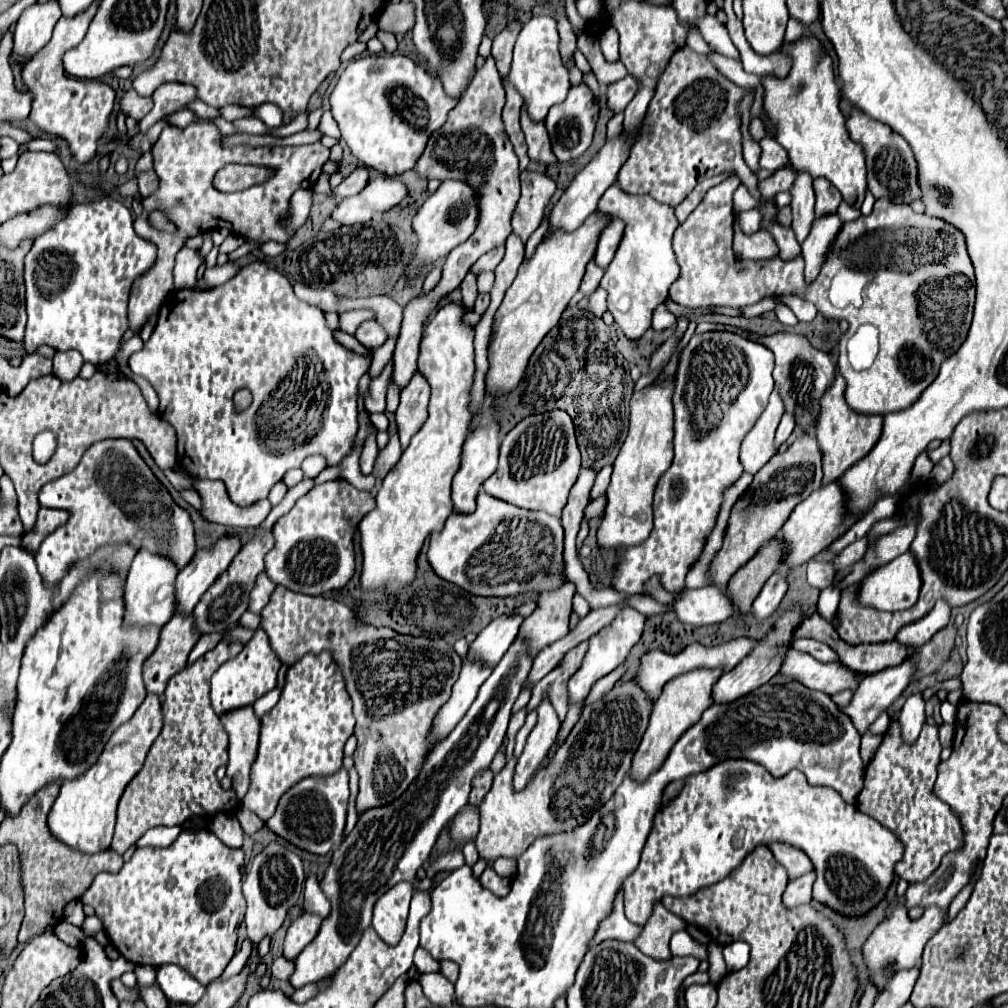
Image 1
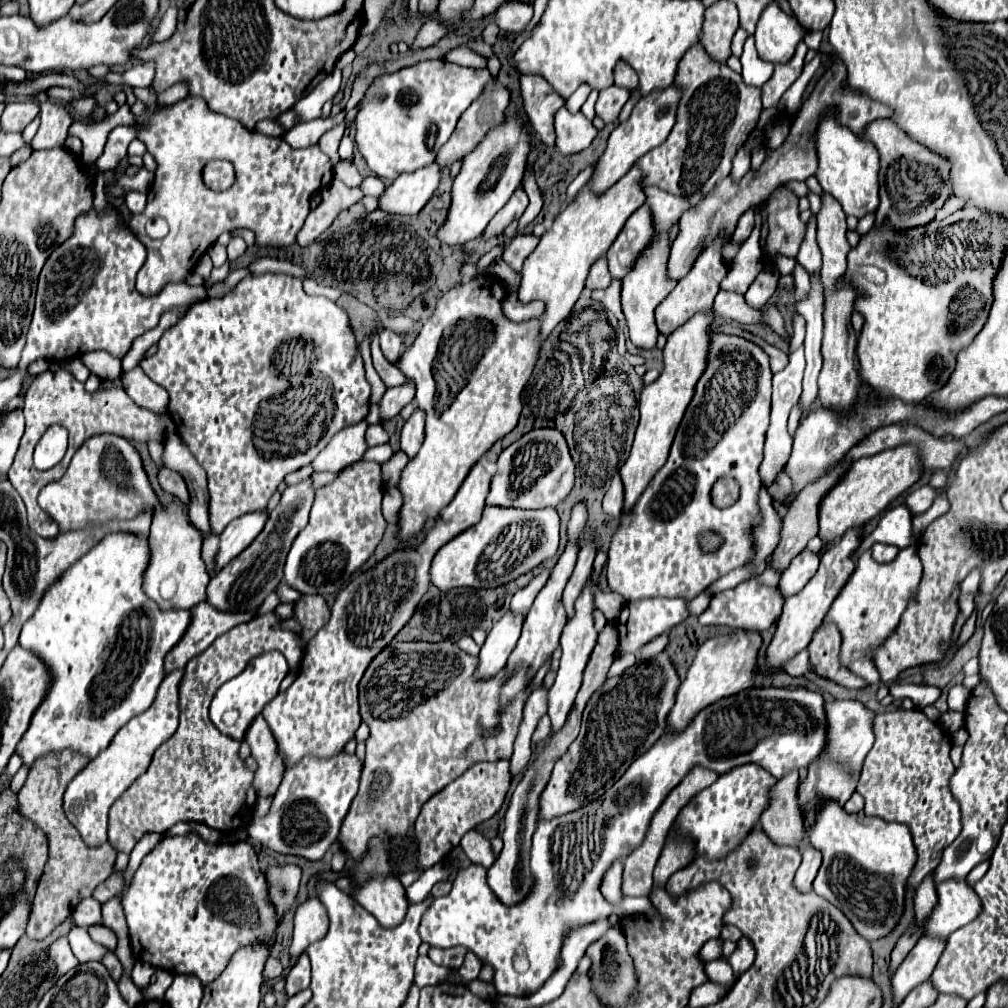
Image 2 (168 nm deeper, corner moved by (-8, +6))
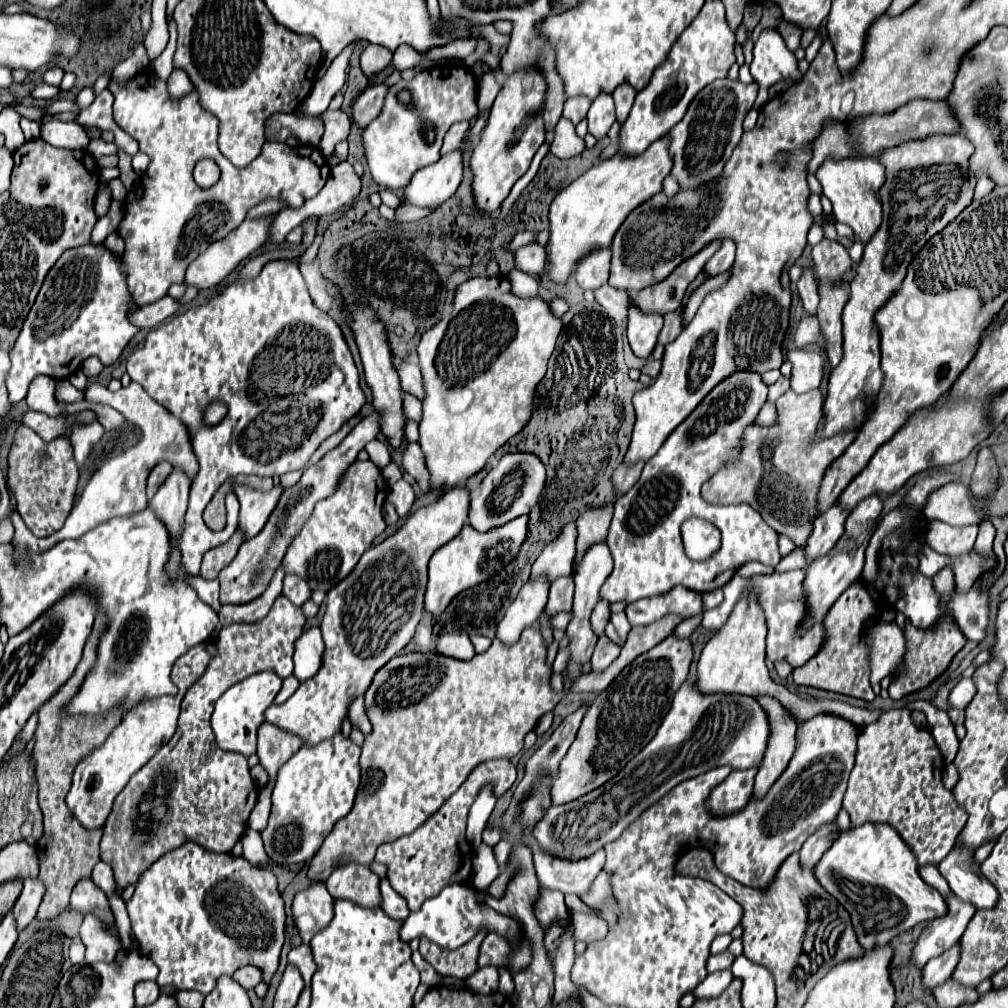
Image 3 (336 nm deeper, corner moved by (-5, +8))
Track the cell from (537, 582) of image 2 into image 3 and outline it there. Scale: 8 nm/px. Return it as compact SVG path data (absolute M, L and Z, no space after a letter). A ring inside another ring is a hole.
M571 522L553 542L545 546L531 568L531 582L535 578L545 578L551 584L553 580L571 574L571 564L575 556L575 534L575 522Z

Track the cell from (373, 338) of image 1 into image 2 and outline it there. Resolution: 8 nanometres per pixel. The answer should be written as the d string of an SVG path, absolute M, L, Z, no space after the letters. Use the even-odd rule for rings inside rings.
M392 330L380 332L380 348L390 364L396 364L398 356L402 356L402 340Z

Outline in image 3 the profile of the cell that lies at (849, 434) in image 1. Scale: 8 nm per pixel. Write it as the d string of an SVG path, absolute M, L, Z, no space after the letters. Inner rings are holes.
M823 238L819 244L813 246L813 264L817 272L817 282L819 282L819 306L817 306L817 318L821 326L821 336L823 336L823 352L827 356L829 368L835 368L841 362L843 350L843 336L841 336L841 312L843 306L849 298L849 286L843 282L843 276L853 268L853 260L849 258L847 248L841 242Z

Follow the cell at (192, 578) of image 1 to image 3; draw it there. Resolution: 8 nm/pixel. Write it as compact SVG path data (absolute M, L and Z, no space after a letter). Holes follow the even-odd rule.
M235 486L235 494L241 502L239 512L239 530L243 532L245 540L259 534L259 530L265 526L271 510L275 508L275 502L279 500L281 486L273 486L269 492L259 492L249 486Z

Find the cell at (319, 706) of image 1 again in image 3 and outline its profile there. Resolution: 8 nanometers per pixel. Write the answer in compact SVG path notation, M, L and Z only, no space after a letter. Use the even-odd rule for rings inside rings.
M457 486L439 496L437 502L421 506L393 536L369 548L355 570L329 590L321 622L325 642L323 664L313 678L299 684L287 702L273 702L265 710L267 722L297 734L307 746L315 746L341 732L351 702L367 690L375 670L385 666L413 638L423 614L427 562L437 548L453 540L467 524L469 502L469 488Z

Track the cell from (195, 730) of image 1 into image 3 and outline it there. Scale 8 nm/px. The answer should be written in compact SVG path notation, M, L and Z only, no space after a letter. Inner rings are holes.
M279 596L269 610L269 614L255 622L255 624L235 624L225 626L217 636L217 654L207 664L203 676L191 684L187 690L183 702L181 702L181 716L179 726L173 738L157 750L157 754L129 780L129 784L119 792L119 796L113 802L113 810L103 826L103 838L101 838L101 860L111 864L115 872L115 882L125 888L127 884L135 884L139 874L155 862L155 858L161 858L167 850L179 846L183 840L193 840L201 844L207 850L213 852L231 852L235 842L243 836L247 828L247 818L255 806L257 800L257 784L249 776L247 758L237 752L221 750L215 742L209 718L215 700L231 688L235 682L241 682L243 678L261 672L261 670L273 670L281 678L291 676L293 672L293 644L303 632L305 616L299 606L291 604L285 596Z

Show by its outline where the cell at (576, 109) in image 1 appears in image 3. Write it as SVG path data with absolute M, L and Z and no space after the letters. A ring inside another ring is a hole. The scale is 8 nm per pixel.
M561 116L555 126L555 138L549 150L557 158L573 158L575 154L581 154L583 148L585 148L585 140L575 132L575 124Z

